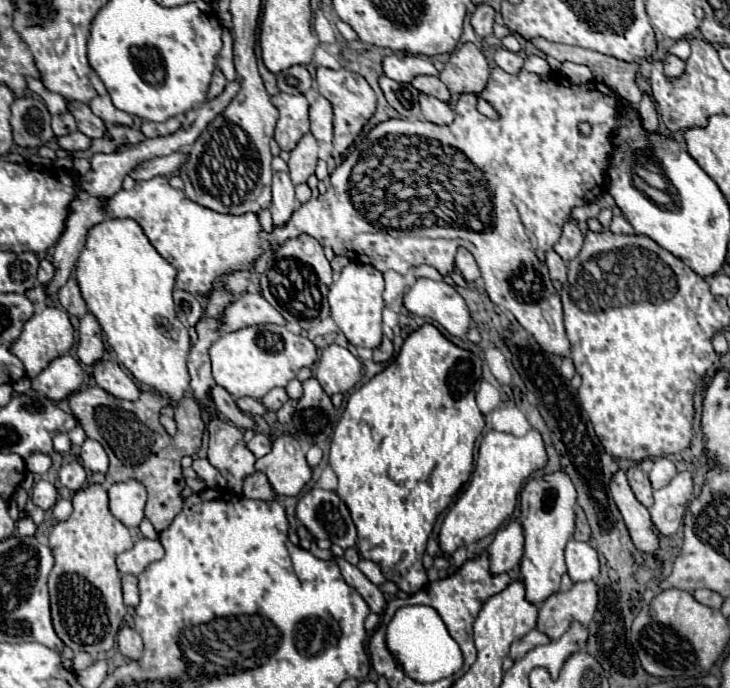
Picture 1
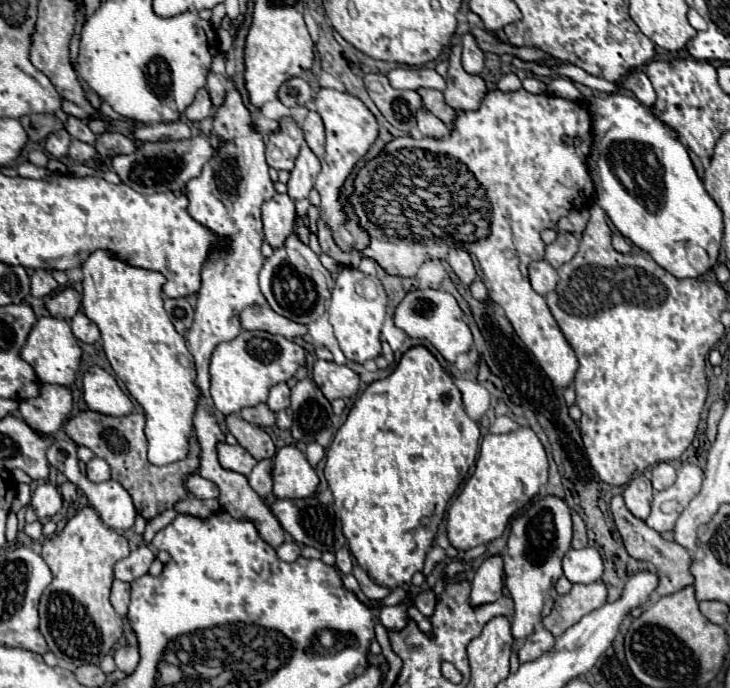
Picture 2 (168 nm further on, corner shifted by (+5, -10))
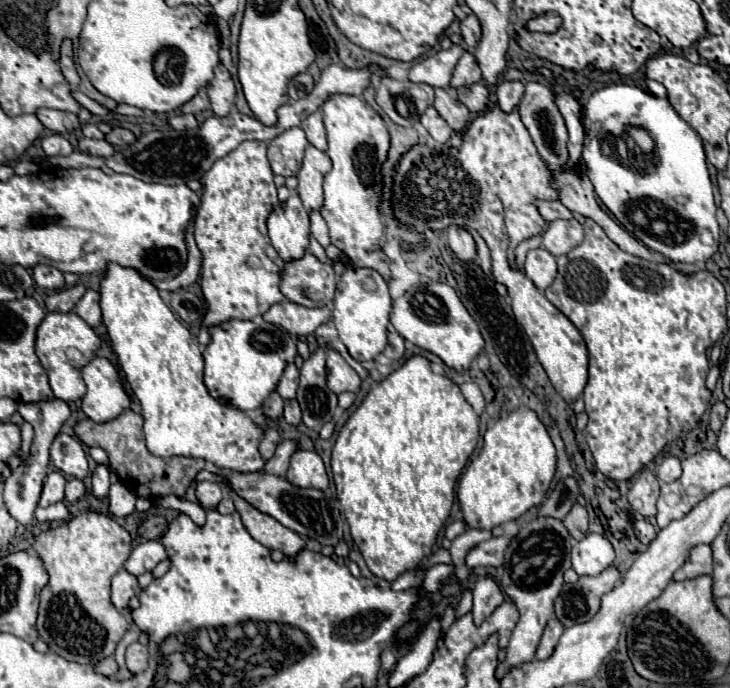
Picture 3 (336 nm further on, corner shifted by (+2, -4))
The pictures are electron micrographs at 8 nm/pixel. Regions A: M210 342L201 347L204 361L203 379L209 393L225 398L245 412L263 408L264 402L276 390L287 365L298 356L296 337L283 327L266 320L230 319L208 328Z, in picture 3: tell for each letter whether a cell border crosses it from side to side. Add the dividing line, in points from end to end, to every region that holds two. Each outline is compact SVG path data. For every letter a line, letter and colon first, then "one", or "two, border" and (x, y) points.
A: one

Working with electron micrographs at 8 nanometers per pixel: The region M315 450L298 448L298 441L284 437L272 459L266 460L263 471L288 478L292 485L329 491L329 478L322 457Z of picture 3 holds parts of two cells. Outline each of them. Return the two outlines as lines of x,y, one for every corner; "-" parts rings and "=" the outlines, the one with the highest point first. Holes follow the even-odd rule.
291,436
284,437
284,440
278,444
278,447
272,459
266,460
263,471
265,473
273,473
279,477
285,477
290,465
290,460
298,448
298,441
=
296,450
293,453
285,478
292,485
329,491
329,478
322,457
315,450

